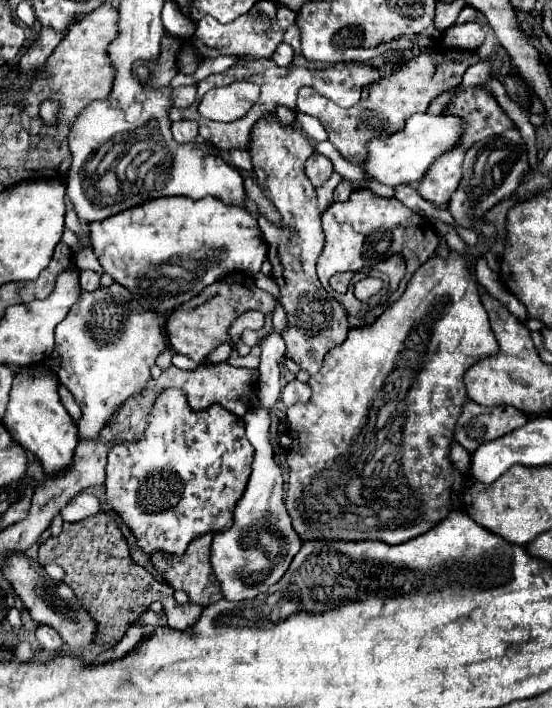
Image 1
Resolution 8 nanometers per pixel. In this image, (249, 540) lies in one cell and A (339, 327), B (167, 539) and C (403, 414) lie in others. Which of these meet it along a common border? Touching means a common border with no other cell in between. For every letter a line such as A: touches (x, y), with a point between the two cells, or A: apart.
A: touches (284, 342)
B: touches (248, 478)
C: touches (290, 518)

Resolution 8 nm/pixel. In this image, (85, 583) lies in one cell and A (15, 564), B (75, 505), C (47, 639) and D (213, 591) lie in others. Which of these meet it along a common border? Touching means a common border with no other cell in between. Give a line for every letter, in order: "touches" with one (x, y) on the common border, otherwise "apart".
A: touches (84, 608)
B: touches (83, 518)
C: apart
D: touches (169, 584)

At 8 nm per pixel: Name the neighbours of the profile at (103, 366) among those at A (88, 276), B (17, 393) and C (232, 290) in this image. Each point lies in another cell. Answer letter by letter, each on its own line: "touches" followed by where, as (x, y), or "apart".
A: touches (91, 290)
B: touches (77, 431)
C: touches (165, 331)

